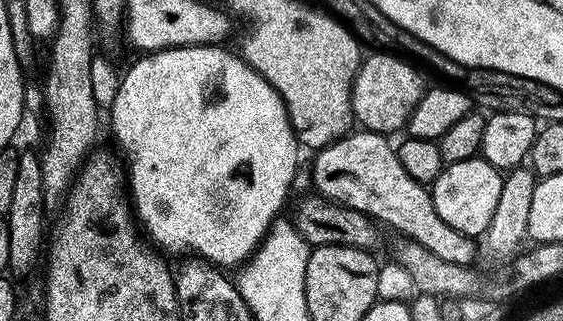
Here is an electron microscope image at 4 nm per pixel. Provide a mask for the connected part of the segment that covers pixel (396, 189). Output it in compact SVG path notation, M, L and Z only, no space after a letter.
M352 131L332 145L318 150L314 154L318 196L361 211L376 222L384 221L406 240L421 243L421 247L433 251L437 259L445 259L445 263L474 266L475 256L481 253L476 238L467 237L449 227L449 223L437 215L435 204L431 202L430 188L417 183L417 179L407 174L405 167L401 167L396 146L387 141L390 140L381 133Z

